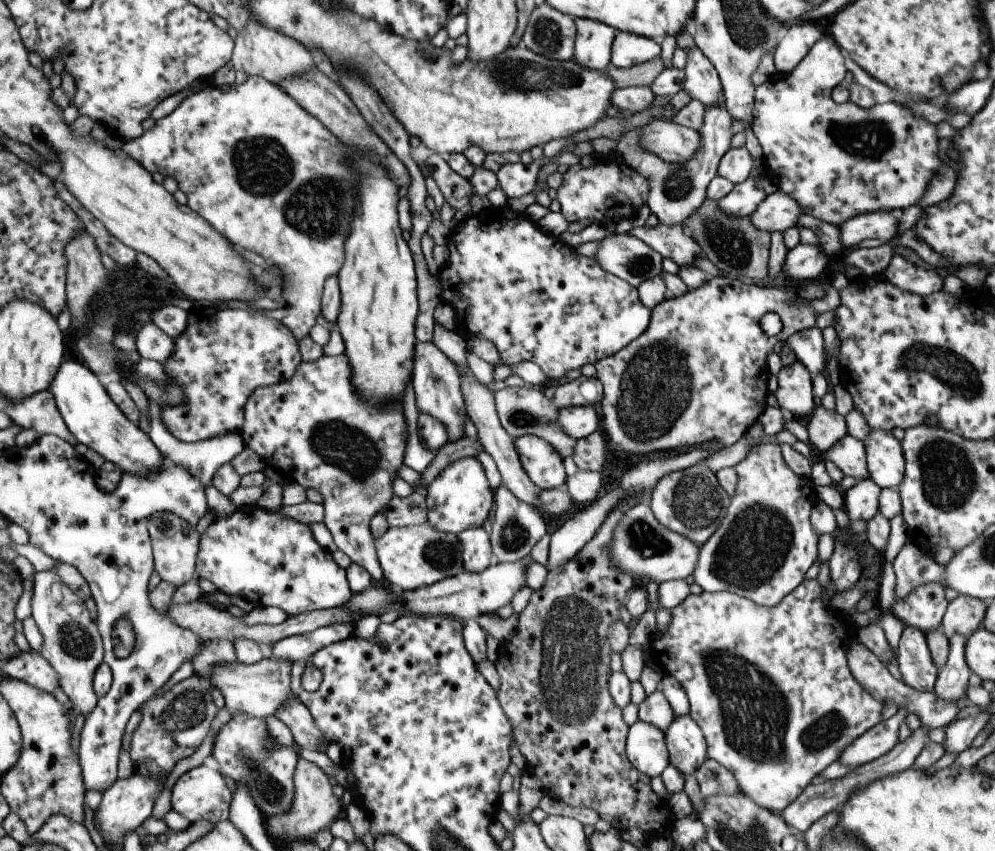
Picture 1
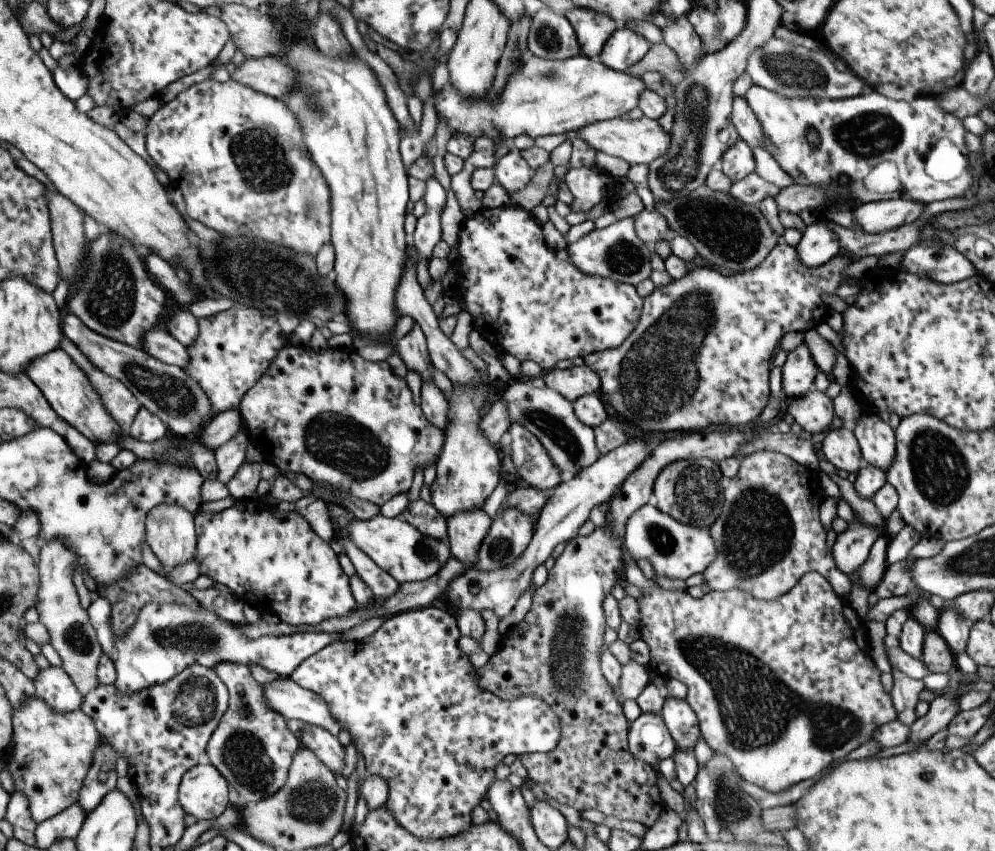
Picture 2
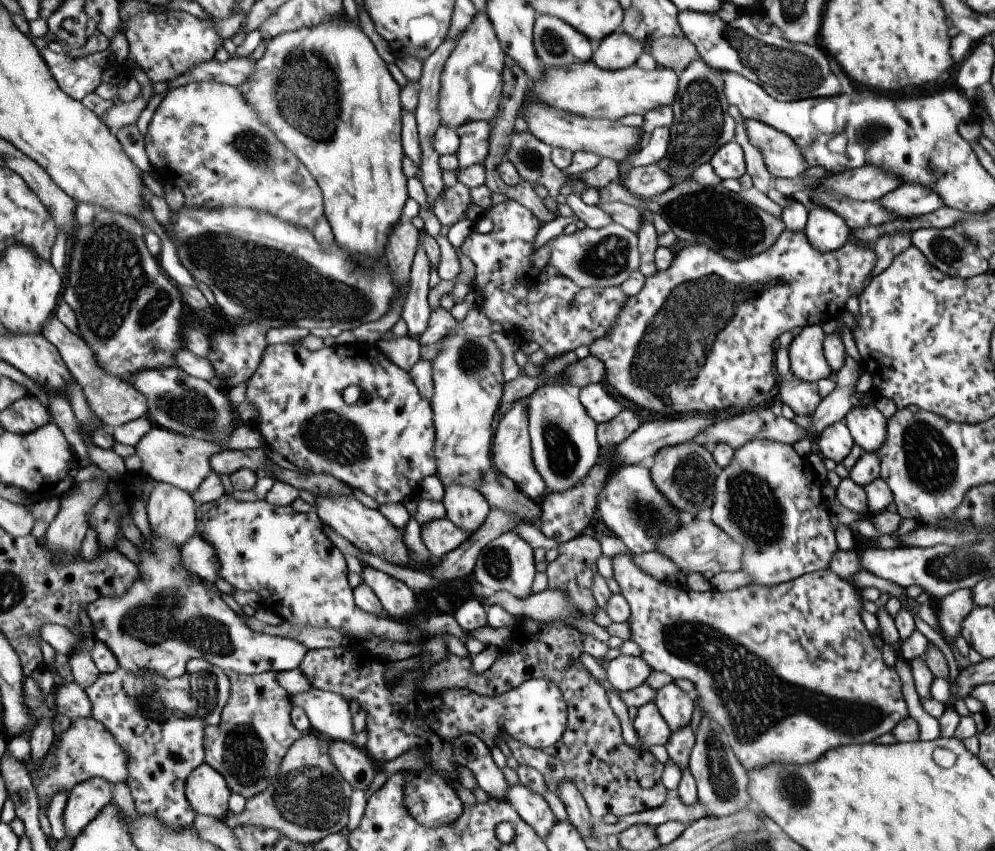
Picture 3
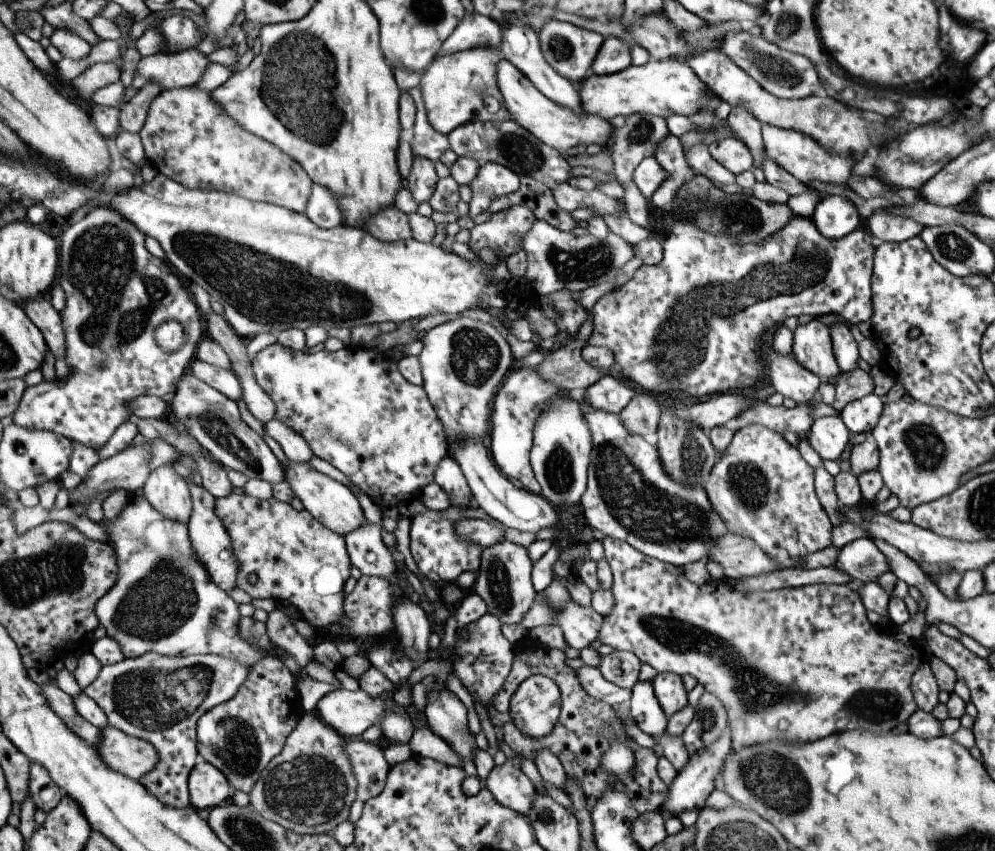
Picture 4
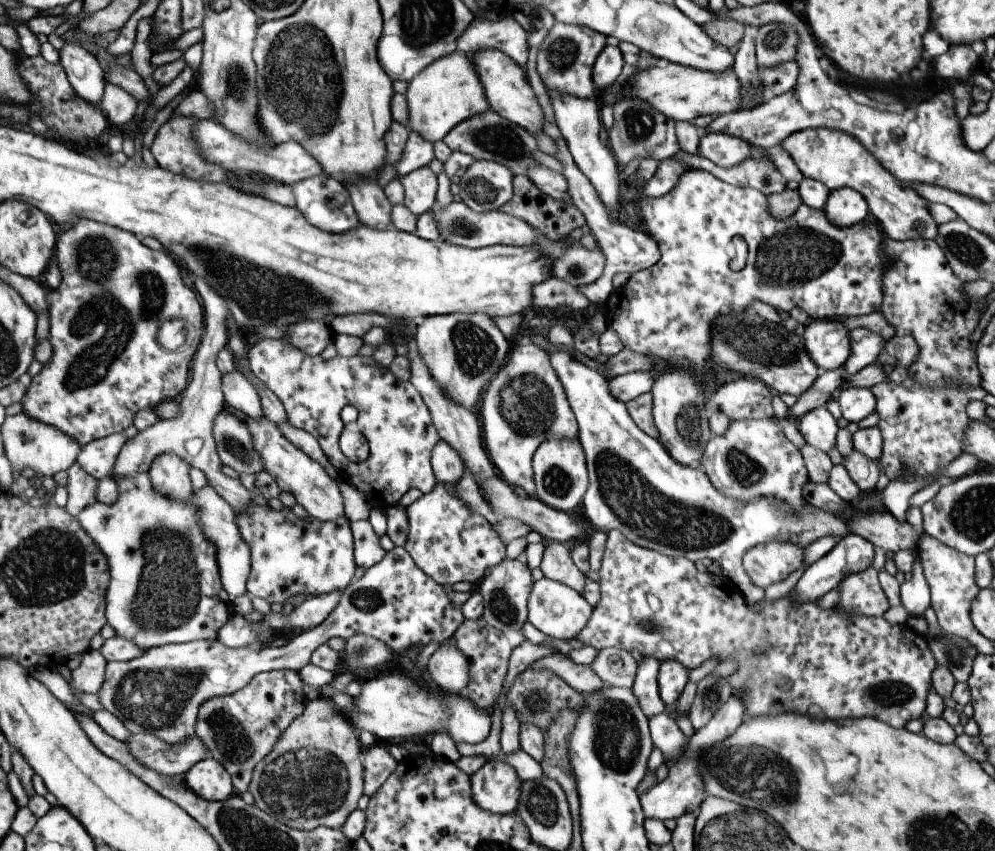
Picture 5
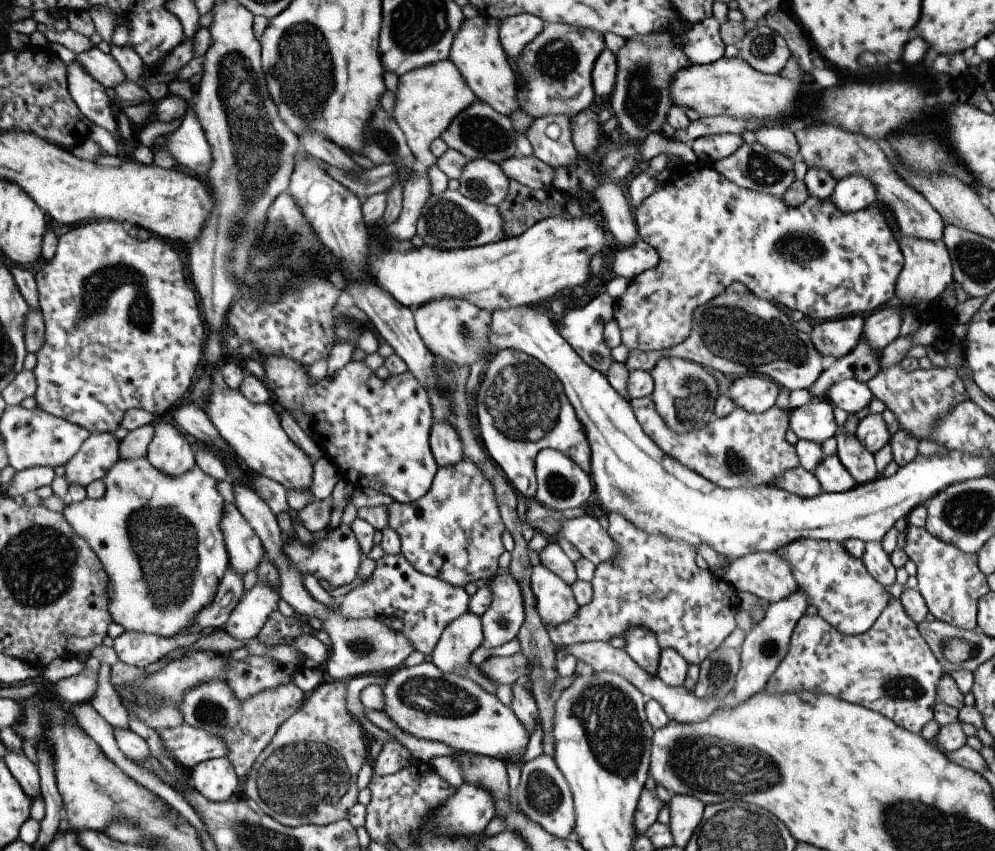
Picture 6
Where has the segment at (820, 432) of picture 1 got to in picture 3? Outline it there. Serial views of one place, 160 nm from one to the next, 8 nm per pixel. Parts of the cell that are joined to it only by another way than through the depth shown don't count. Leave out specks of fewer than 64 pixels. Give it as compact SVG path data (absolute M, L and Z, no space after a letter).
M790 372L777 379L774 395L782 404L787 404L797 416L811 416L822 399L815 382L797 380Z

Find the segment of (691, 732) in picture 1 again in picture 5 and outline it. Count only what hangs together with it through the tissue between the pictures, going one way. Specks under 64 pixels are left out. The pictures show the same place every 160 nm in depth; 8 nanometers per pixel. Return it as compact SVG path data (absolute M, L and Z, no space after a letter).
M664 660L658 666L656 678L658 693L662 703L669 707L679 698L688 681L688 671L678 661Z

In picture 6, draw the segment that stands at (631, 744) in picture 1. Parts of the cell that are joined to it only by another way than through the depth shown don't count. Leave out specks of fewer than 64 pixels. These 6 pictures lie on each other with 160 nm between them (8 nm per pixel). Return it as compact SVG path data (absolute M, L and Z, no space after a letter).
M629 627L621 636L625 642L623 649L637 666L648 675L656 676L660 648L652 630L643 627Z

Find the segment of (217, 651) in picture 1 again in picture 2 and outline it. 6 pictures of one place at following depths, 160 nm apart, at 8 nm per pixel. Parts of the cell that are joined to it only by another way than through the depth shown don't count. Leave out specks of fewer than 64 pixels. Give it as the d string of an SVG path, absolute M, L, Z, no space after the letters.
M227 661L213 669L228 686L230 705L218 729L212 734L205 761L216 766L217 770L224 774L230 786L237 790L243 805L254 805L277 794L288 784L288 774L292 768L293 759L303 744L299 734L287 728L286 718L265 702L264 686L253 676L252 670L247 665Z

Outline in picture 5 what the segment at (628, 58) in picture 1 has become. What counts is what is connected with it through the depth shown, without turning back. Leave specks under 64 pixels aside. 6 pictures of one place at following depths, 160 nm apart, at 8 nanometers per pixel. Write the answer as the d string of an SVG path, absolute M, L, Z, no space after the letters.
M606 44L595 57L591 78L596 90L605 90L613 85L623 68L624 60L617 46Z

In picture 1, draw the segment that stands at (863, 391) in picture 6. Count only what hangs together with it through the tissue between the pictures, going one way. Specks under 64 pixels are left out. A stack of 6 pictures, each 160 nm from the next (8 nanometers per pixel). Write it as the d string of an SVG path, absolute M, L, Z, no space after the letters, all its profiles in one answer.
M868 431L862 442L868 478L880 489L898 490L904 477L904 458L900 442L889 431Z

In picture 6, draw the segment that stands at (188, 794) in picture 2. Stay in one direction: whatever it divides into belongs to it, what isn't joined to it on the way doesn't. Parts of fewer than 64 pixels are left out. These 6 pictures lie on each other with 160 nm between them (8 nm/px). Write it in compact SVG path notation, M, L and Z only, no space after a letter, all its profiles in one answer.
M225 757L211 759L189 772L189 783L212 801L228 801L236 796L239 778L233 763Z

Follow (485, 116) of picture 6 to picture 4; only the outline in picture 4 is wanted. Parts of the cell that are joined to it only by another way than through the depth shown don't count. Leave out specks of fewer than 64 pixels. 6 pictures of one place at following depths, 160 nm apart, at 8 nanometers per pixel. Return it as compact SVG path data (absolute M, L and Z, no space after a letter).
M471 121L457 127L448 135L451 149L459 157L467 157L477 162L497 163L512 170L518 177L529 176L541 184L551 180L553 188L558 184L567 183L569 170L567 161L561 158L559 151L543 144L530 132L520 127L515 121L502 123L491 121Z

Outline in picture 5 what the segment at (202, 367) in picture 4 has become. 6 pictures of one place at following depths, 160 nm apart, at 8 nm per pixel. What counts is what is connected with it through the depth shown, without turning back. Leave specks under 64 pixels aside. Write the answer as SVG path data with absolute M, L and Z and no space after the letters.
M233 369L222 376L224 397L233 409L245 413L249 419L264 417L263 405L258 390L251 381L239 370Z

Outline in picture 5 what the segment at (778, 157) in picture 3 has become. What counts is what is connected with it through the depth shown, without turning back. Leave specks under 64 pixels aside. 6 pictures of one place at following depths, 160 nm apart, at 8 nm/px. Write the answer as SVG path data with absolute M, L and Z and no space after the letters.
M817 127L793 132L780 142L780 147L788 153L798 171L806 179L822 182L829 190L845 187L856 190L865 199L866 205L875 217L875 224L884 237L904 241L918 238L932 239L935 236L937 225L927 211L927 203L909 187L903 187L897 180L893 180L893 177L858 143L856 138L841 131Z

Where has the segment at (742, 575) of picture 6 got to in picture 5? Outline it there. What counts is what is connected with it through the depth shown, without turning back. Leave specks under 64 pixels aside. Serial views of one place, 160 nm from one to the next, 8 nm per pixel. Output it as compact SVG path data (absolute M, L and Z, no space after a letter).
M764 542L749 547L741 557L742 569L759 588L785 580L803 564L803 548L789 542Z

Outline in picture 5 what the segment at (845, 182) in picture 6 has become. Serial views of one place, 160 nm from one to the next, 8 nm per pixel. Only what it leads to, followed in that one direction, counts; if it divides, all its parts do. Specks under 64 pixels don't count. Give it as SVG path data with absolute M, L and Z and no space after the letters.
M845 187L829 191L822 211L833 226L843 228L861 223L868 209L856 190Z

